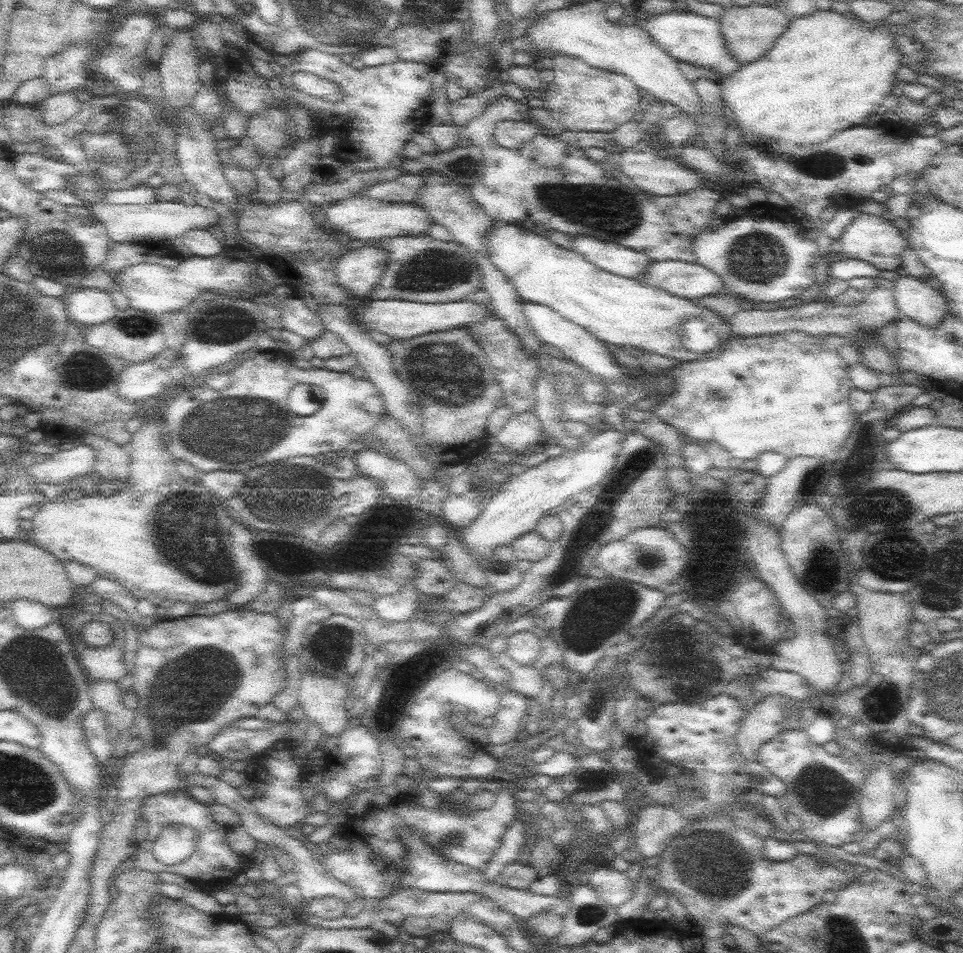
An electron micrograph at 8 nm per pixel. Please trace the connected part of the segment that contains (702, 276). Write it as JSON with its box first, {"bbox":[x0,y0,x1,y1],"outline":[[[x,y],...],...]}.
{"bbox":[639,261,727,301],"outline":[[[684,261],[651,262],[647,272],[639,278],[648,286],[661,288],[676,296],[698,301],[709,294],[727,291],[723,278],[710,269],[704,268],[701,264]]]}

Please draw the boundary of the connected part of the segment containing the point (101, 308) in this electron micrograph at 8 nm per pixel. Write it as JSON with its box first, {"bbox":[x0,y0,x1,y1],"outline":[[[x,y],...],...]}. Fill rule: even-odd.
{"bbox":[64,287,117,324],"outline":[[[84,287],[64,297],[68,314],[80,324],[104,324],[117,315],[117,308],[110,290]]]}

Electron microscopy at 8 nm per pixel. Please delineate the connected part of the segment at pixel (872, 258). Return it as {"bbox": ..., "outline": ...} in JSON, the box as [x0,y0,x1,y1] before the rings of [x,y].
{"bbox":[840,212,908,271],"outline":[[[862,212],[852,221],[852,224],[848,225],[840,240],[843,242],[844,250],[849,258],[866,260],[866,262],[874,264],[880,271],[896,271],[903,266],[902,253],[908,241],[901,230],[887,217]]]}

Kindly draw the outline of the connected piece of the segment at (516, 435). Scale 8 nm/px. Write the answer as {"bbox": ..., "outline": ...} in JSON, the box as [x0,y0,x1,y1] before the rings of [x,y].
{"bbox":[492,410,544,454],"outline":[[[534,410],[514,414],[507,420],[499,433],[492,440],[506,446],[507,454],[527,454],[524,451],[534,444],[538,444],[544,437],[542,421]]]}

